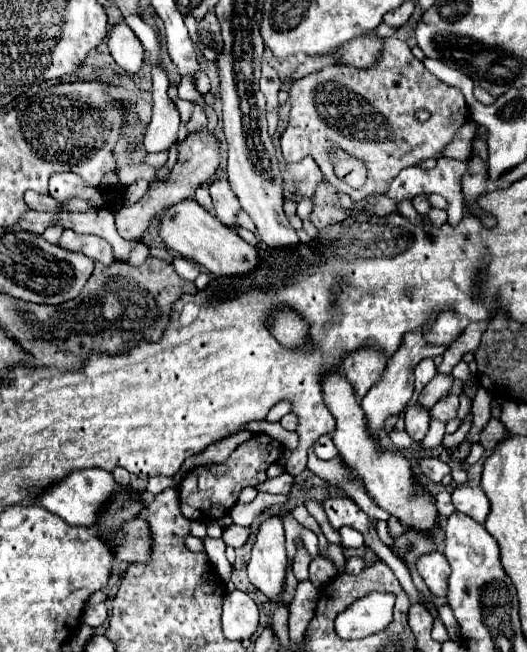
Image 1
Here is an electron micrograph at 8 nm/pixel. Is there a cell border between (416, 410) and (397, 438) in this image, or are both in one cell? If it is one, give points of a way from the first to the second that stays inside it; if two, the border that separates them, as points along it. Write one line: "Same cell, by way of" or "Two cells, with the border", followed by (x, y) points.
Two cells, with the border (403, 428), (408, 432), (408, 435), (410, 435), (410, 437), (412, 437), (412, 439), (415, 442)

